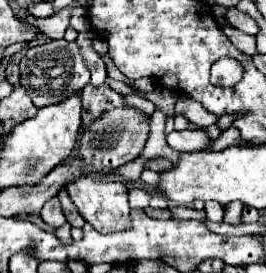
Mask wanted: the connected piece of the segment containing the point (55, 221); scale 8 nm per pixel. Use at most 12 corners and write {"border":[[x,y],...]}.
{"border":[[50,198],[40,216],[48,226],[66,224],[58,198]]}

